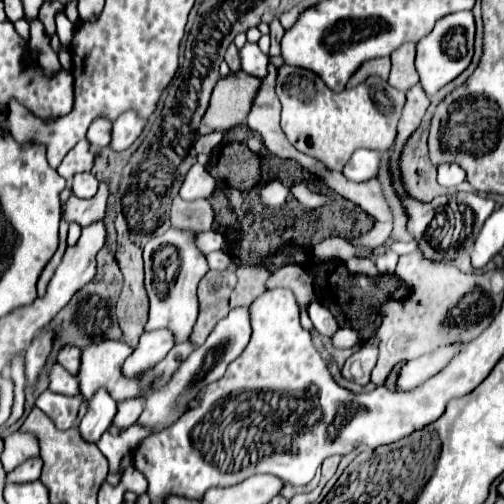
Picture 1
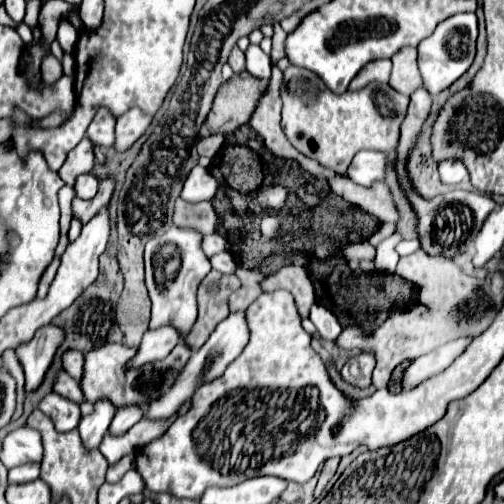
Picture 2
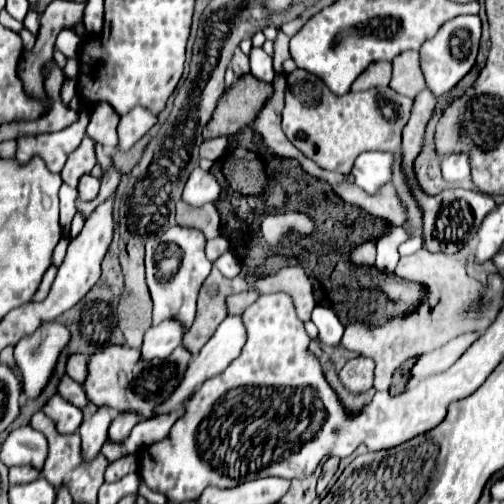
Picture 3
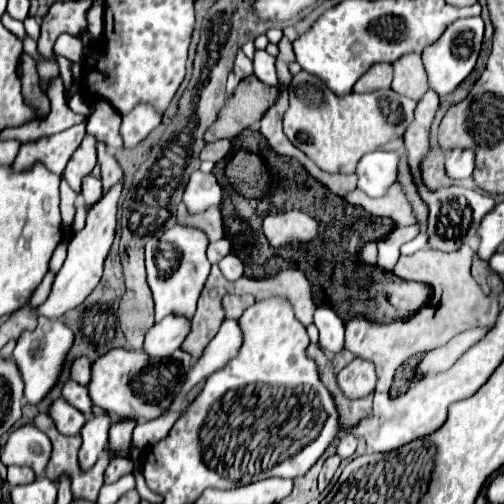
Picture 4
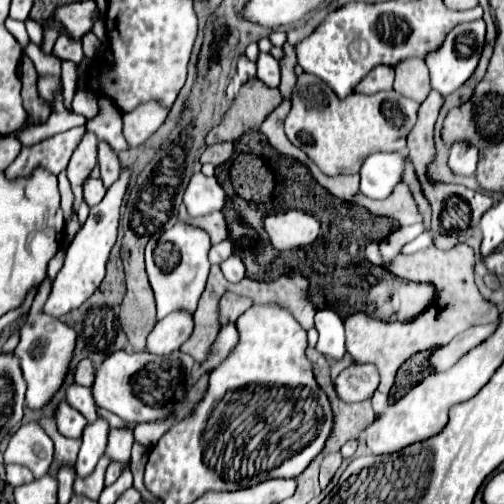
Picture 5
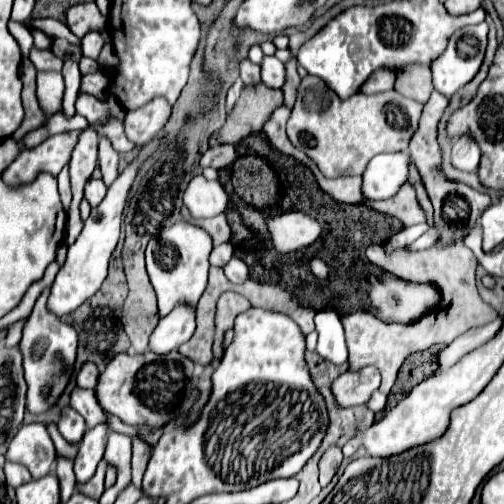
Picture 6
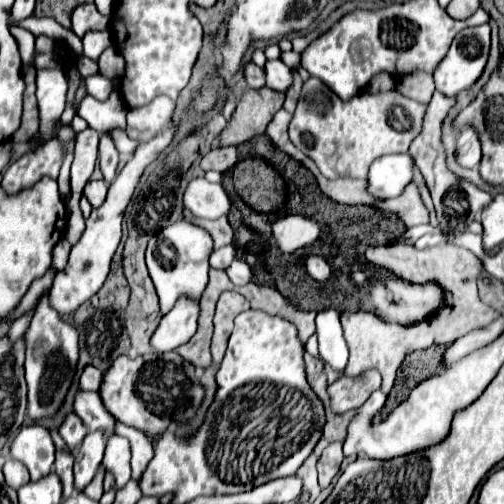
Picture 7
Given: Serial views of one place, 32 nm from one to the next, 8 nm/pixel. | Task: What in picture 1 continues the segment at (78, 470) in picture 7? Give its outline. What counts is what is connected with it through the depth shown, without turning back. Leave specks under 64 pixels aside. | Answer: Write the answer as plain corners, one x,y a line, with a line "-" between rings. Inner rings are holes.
98,388
94,396
88,400
88,412
80,422
80,434
88,442
96,442
112,424
116,416
116,400
106,392
106,388

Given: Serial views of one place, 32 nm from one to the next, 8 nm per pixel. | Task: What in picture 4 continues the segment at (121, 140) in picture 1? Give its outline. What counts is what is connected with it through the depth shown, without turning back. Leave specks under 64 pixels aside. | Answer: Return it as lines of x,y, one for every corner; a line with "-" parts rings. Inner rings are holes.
136,106
132,112
122,116
120,136
124,140
124,148
134,148
140,140
144,140
162,120
162,112
156,112
152,106

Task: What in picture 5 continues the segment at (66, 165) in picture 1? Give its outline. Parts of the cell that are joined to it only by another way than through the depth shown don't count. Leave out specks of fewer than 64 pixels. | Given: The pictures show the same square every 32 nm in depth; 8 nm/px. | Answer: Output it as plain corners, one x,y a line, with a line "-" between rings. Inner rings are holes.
86,132
84,138
82,138
82,142
80,142
80,146
74,150
68,168
66,168
72,192
76,196
74,210
82,202
82,184
90,176
92,168
96,166
96,146
98,146
98,138
92,132

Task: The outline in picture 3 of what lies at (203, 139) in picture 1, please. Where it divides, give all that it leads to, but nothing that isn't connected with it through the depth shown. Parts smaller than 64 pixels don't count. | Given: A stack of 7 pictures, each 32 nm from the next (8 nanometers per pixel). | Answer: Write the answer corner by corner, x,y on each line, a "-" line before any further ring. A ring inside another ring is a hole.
224,136
210,138
200,144
200,156
208,160
218,160
226,152
226,148
228,148
228,140

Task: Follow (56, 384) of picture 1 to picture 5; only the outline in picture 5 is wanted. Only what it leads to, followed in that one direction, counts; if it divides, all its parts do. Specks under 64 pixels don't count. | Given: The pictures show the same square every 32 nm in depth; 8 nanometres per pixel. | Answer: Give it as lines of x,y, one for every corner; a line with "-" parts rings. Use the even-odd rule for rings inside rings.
70,384
66,388
66,402
76,408
88,422
96,420
98,414
96,414
96,404
92,404
92,394
90,394
90,388
84,388
84,386
78,386
78,384

